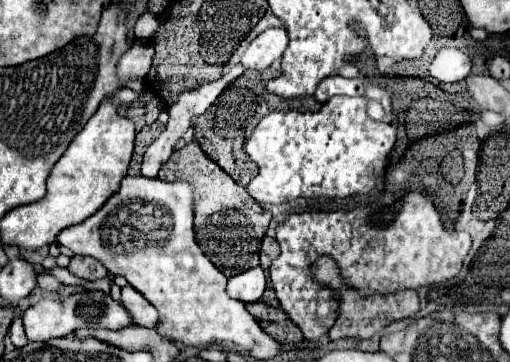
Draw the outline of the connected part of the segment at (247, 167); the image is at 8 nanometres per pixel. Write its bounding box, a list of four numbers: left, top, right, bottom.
[195,67,321,187]

